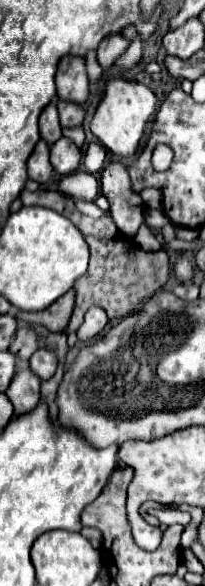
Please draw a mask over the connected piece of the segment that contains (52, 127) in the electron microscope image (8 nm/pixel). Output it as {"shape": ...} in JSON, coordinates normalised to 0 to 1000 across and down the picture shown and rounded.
{"shape":[[[259,169],[200,193],[190,200],[190,220],[200,220],[200,237],[239,241],[239,247],[259,247],[278,237],[298,237],[298,213],[288,213],[288,200],[278,200],[278,169]]]}

